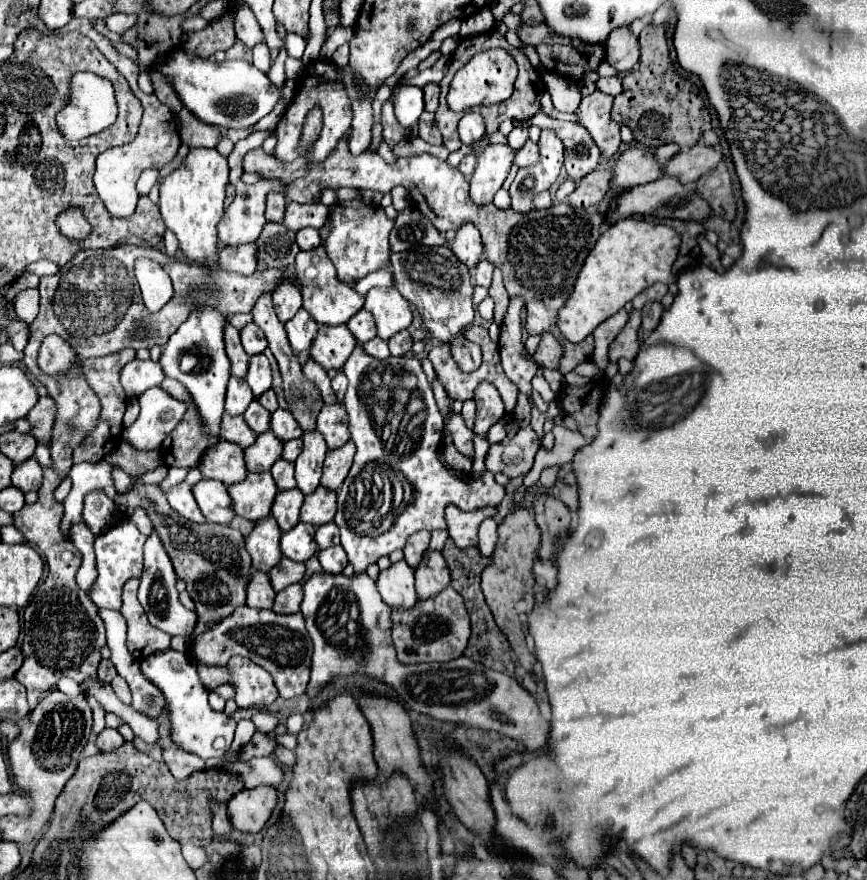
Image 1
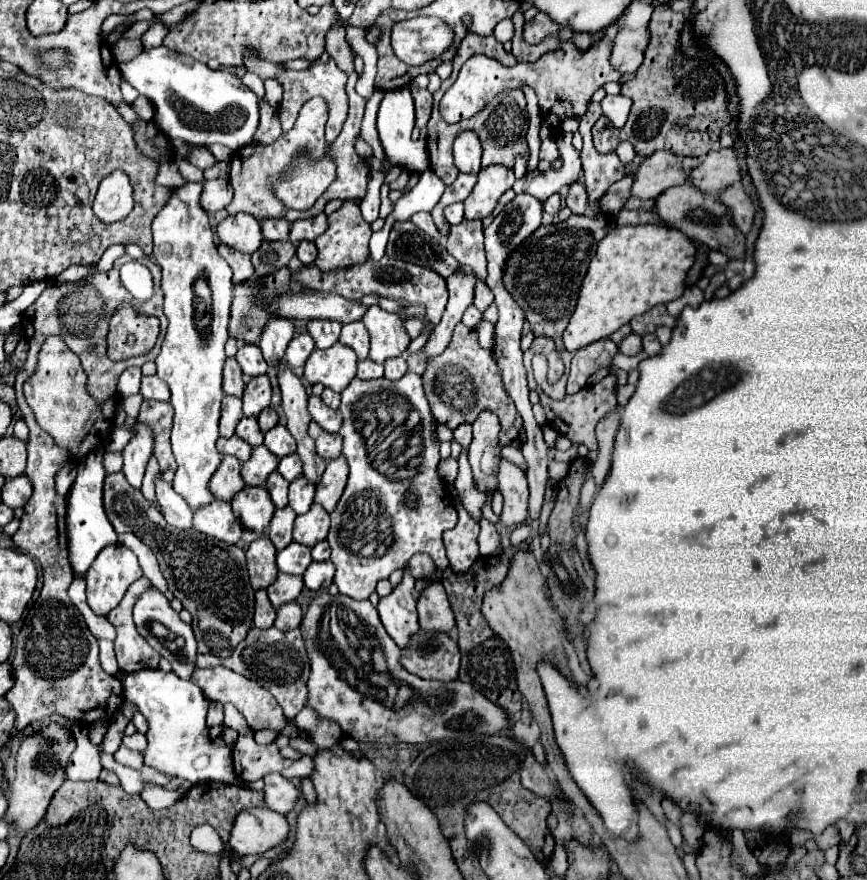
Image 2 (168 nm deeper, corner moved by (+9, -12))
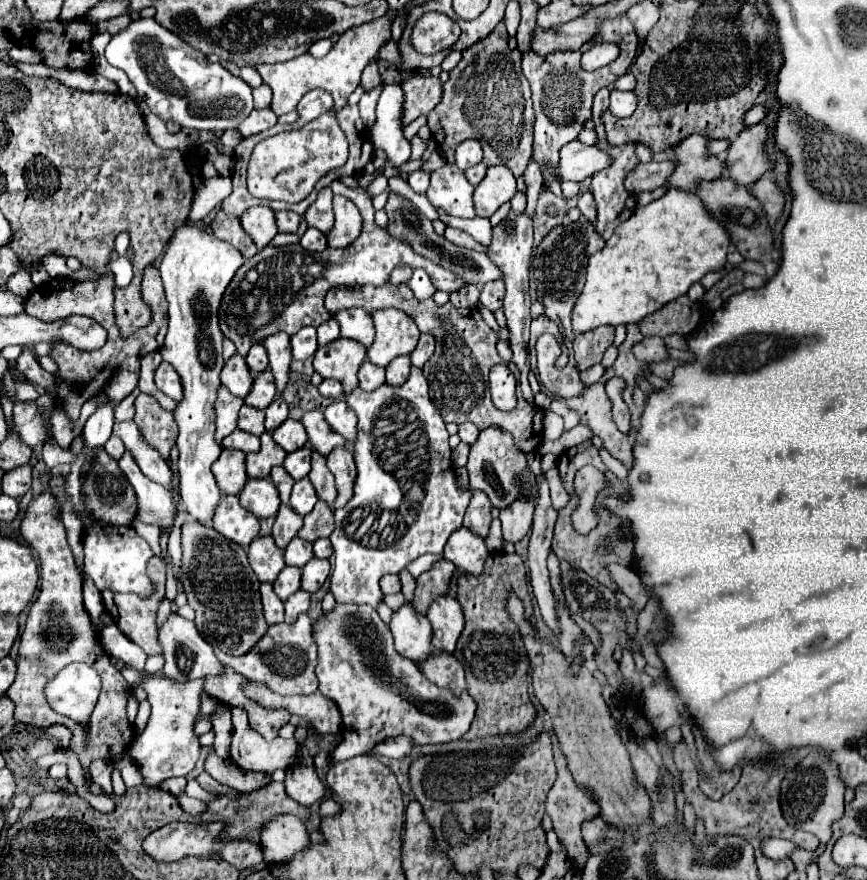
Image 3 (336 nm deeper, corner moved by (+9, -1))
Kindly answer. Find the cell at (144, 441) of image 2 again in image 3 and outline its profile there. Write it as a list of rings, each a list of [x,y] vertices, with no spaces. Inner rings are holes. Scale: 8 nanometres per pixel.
[[[131,452],[123,454],[123,458],[119,460],[119,468],[125,472],[127,480],[135,488],[137,502],[139,502],[137,518],[143,522],[149,522],[149,524],[157,524],[157,526],[173,526],[175,506],[171,502],[171,494],[167,494],[167,490],[163,490],[163,486],[151,482],[139,470]]]

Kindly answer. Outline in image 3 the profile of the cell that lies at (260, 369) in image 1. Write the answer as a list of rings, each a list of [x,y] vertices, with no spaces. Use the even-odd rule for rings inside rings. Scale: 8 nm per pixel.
[[[267,368],[267,370],[263,370],[263,372],[259,372],[255,376],[253,386],[251,386],[251,392],[245,398],[245,404],[247,406],[253,406],[253,408],[265,410],[273,402],[275,394],[277,394],[277,388],[275,388],[275,382],[273,382],[273,374]]]

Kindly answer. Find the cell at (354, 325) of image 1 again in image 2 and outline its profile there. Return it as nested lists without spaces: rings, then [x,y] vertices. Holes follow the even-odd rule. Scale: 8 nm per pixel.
[[[361,321],[343,325],[339,341],[343,345],[351,347],[357,353],[359,359],[367,359],[367,355],[369,355],[369,333],[367,333],[367,329],[365,329],[365,325]]]

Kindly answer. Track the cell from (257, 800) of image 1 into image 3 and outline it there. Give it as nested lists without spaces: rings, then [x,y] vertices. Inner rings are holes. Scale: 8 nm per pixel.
[[[277,814],[259,828],[261,850],[265,864],[281,864],[293,858],[295,852],[309,846],[307,830],[303,822],[293,814]]]

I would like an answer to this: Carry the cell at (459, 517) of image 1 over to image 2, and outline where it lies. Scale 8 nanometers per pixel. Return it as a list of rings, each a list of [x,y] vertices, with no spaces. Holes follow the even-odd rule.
[[[457,503],[457,513],[459,513],[459,523],[455,529],[443,535],[443,541],[447,549],[449,567],[455,573],[465,573],[479,557],[479,547],[477,547],[479,523],[475,523],[469,517],[469,513],[463,509],[461,503]]]

